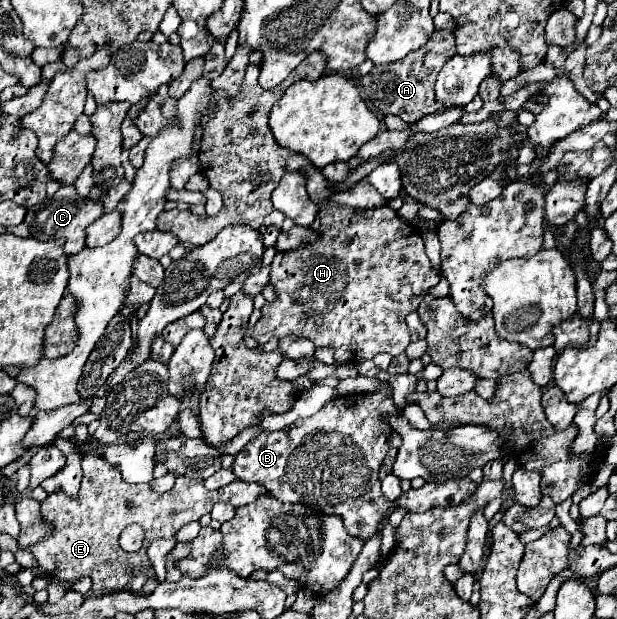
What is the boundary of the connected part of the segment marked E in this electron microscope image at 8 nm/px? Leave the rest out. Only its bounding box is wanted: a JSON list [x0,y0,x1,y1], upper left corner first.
[26,454,266,596]

